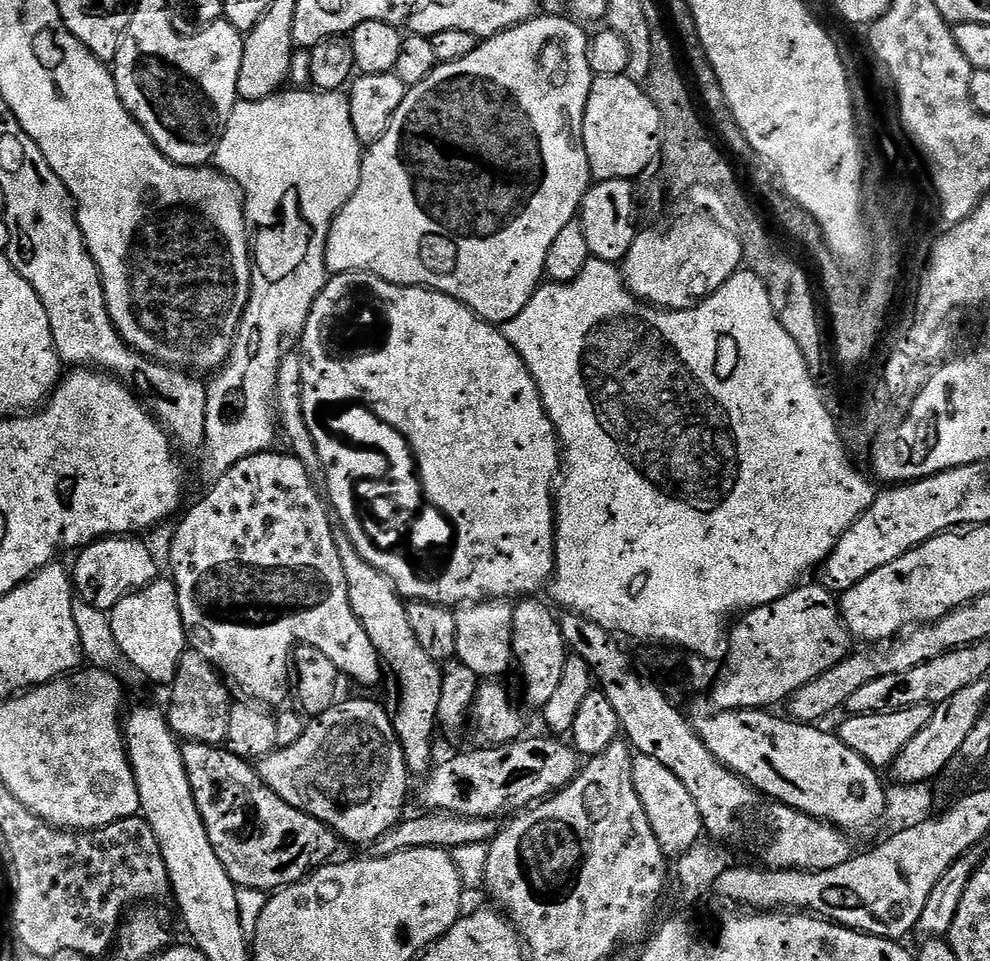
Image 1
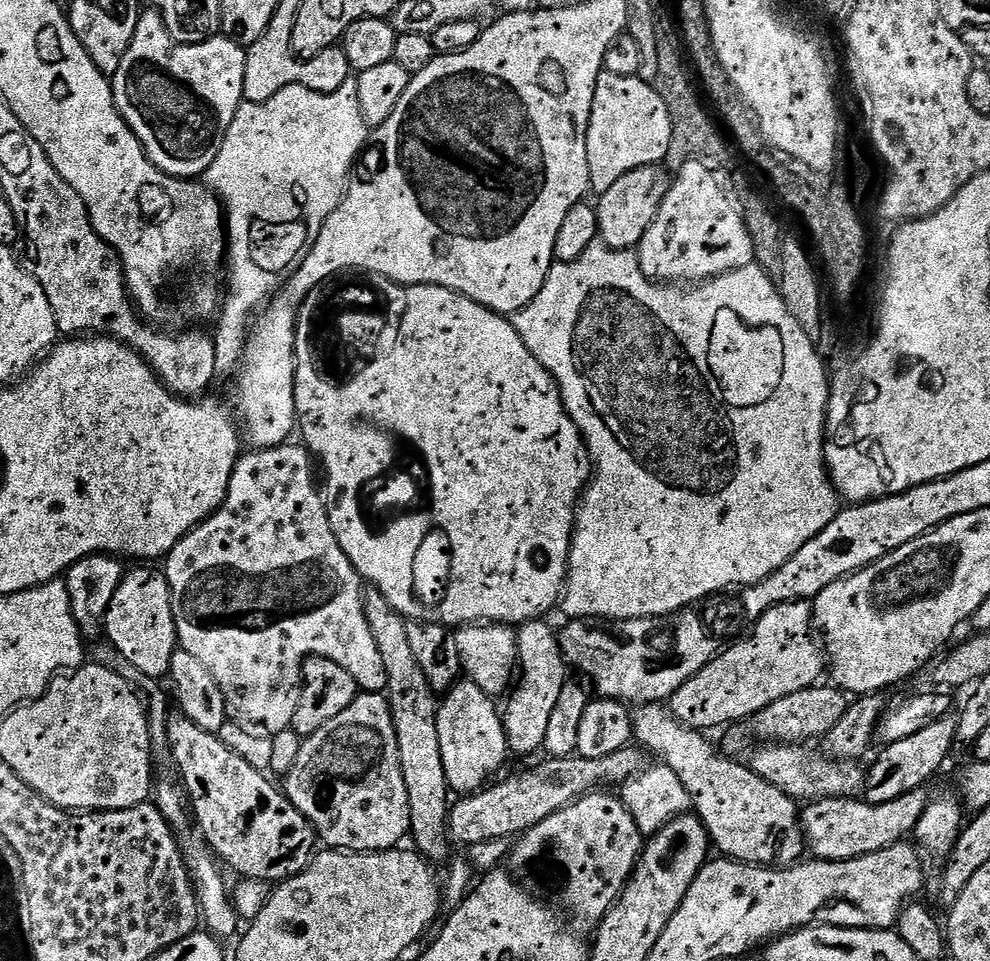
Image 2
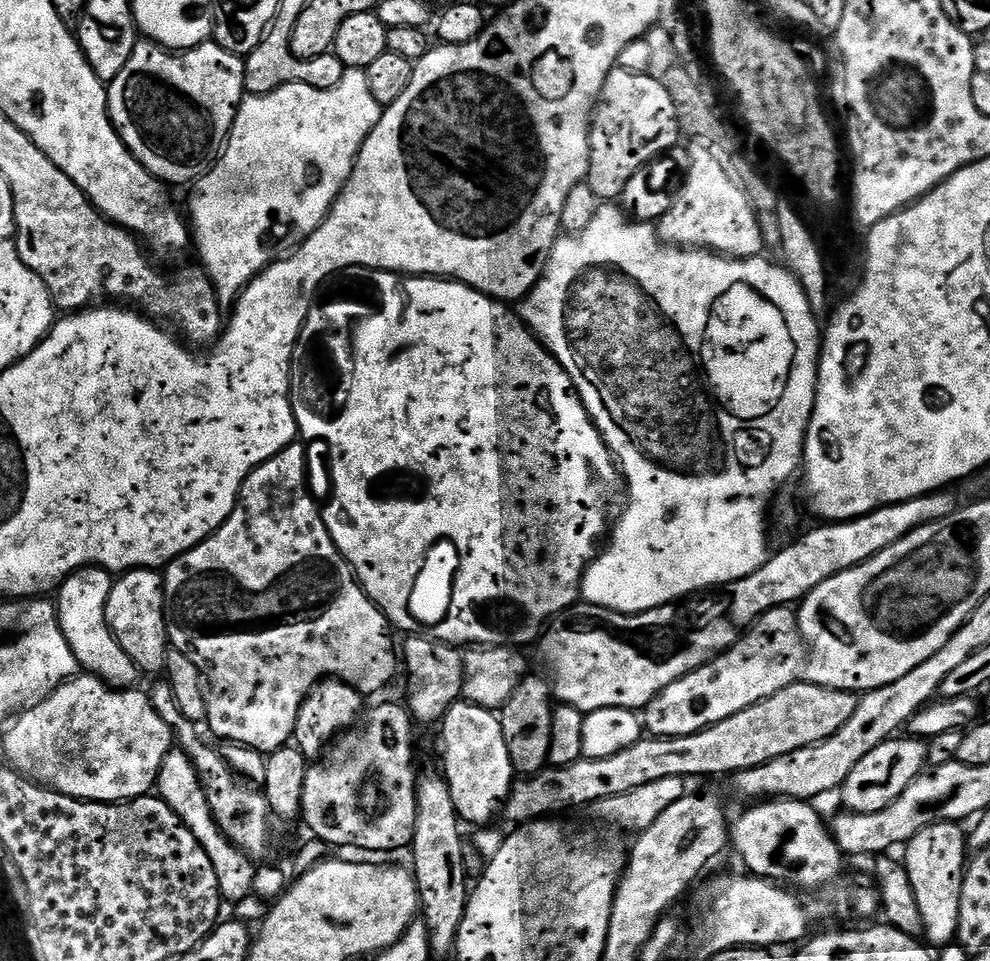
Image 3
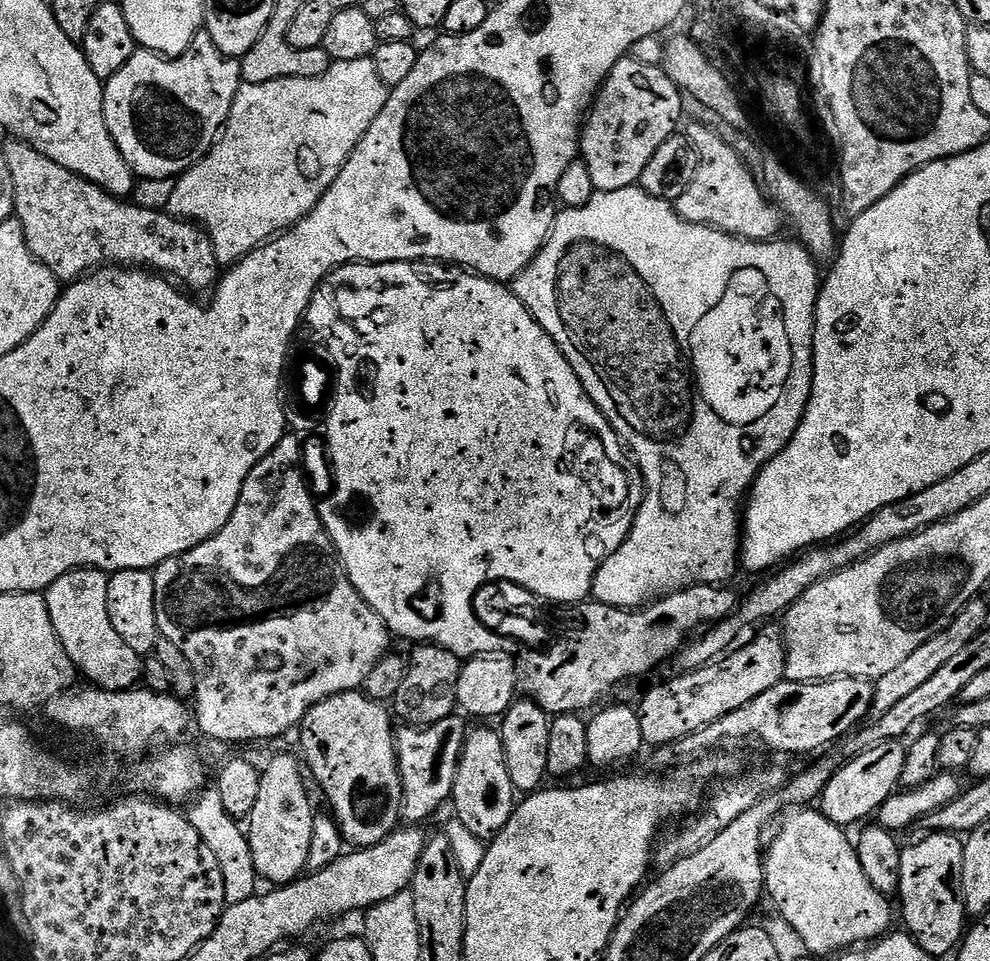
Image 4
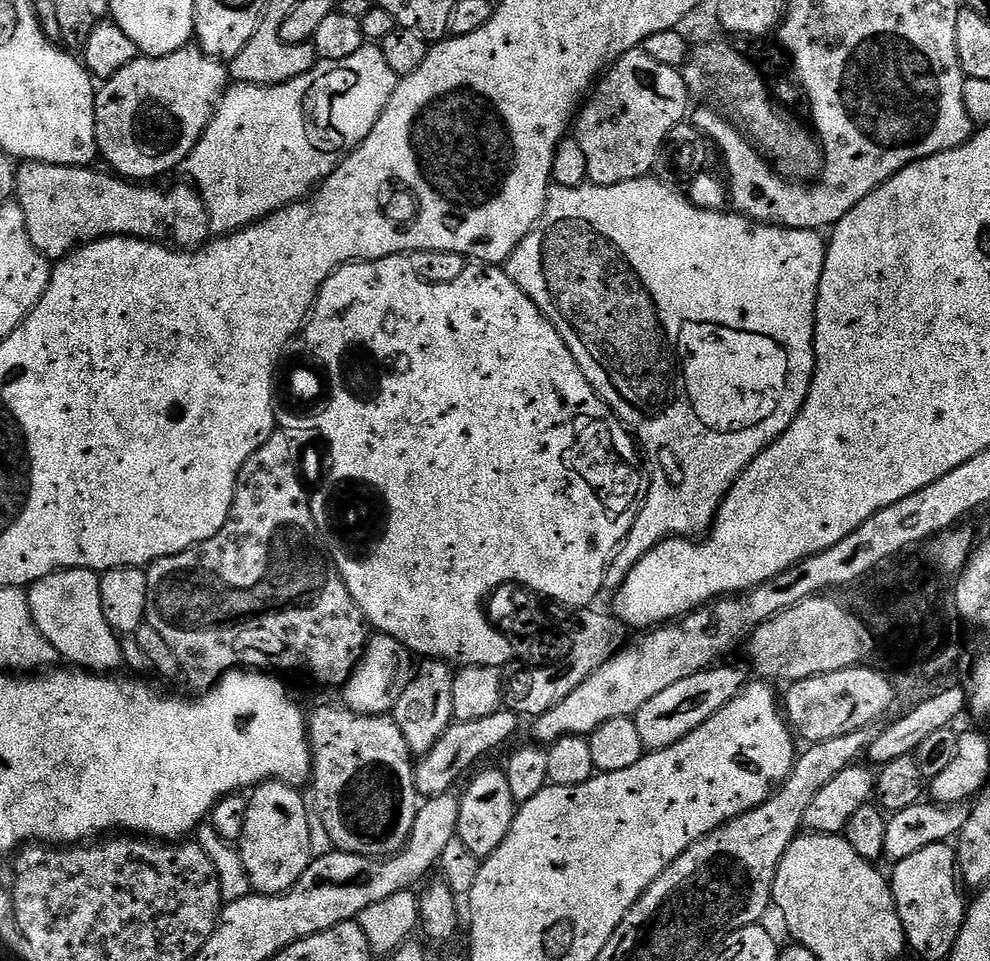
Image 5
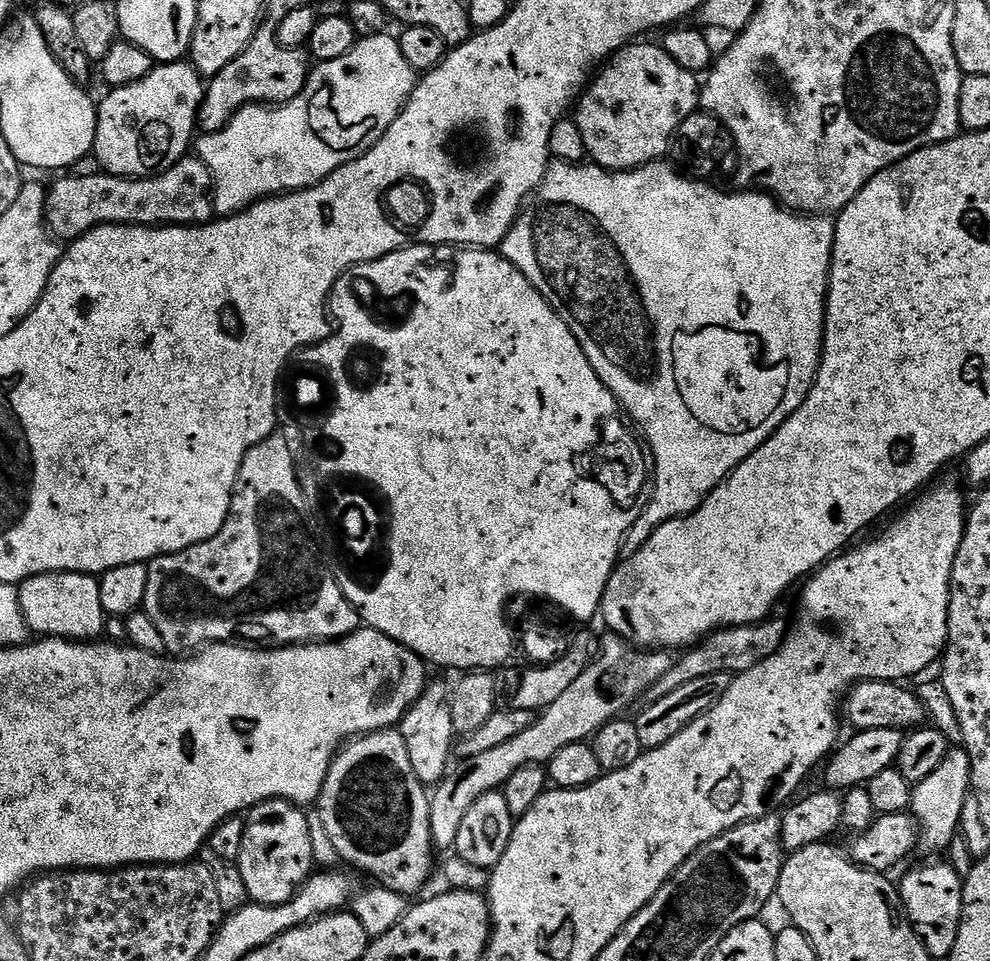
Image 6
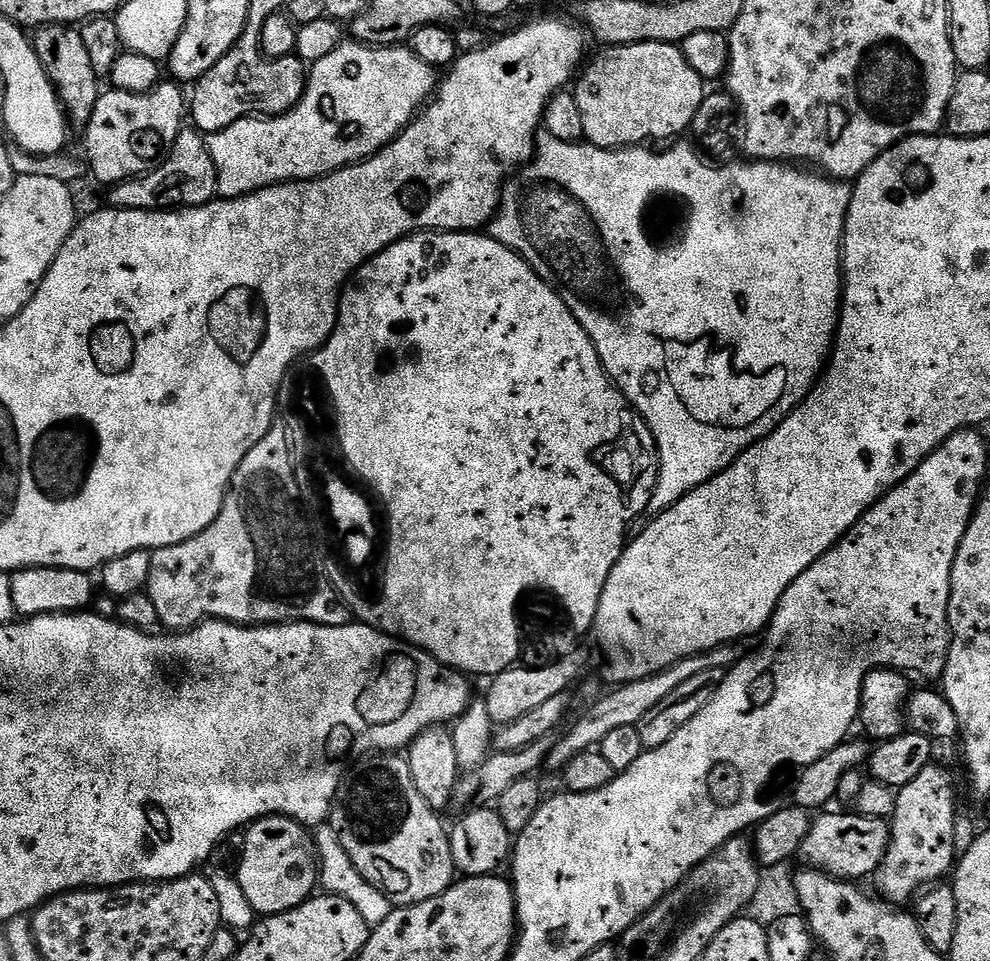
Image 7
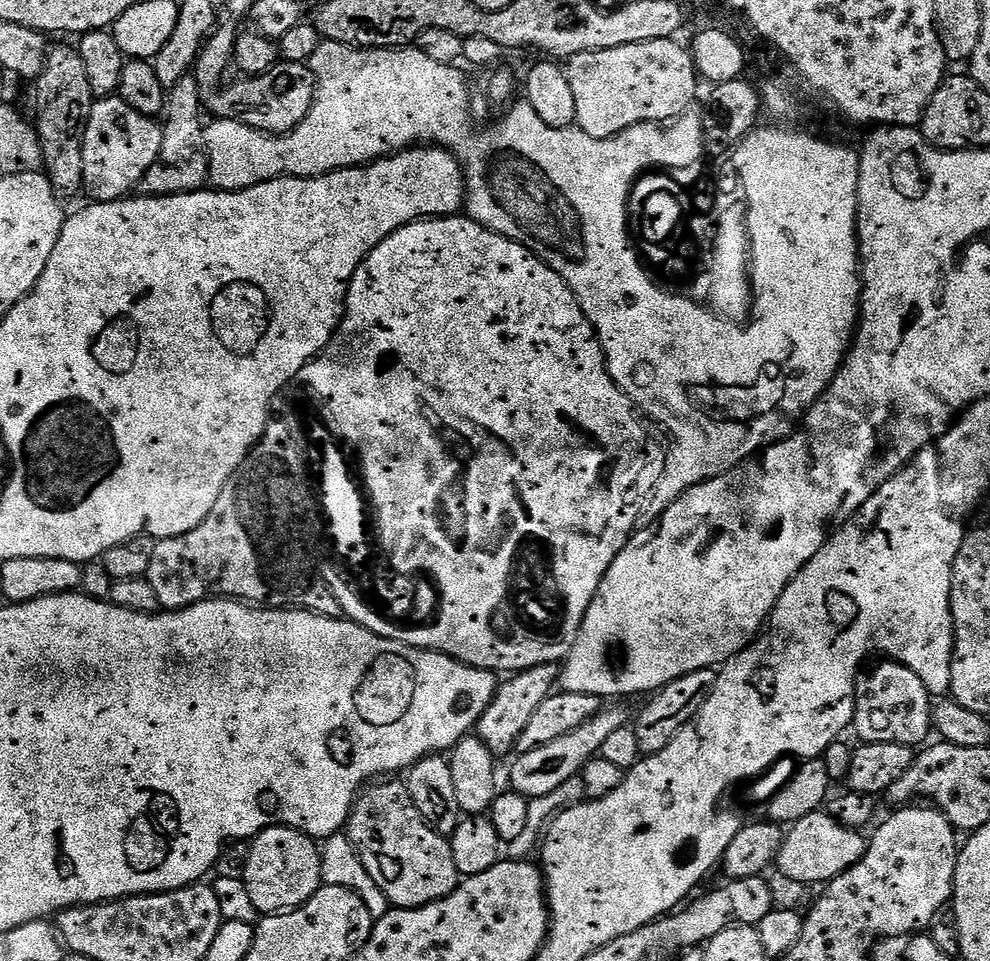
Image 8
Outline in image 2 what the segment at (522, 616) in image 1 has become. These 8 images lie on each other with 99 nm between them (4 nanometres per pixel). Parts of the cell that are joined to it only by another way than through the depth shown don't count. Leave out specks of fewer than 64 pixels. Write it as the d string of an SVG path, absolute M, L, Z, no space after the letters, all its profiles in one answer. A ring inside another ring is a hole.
M544 618L528 620L519 625L516 634L518 679L507 697L508 709L505 707L502 712L508 750L513 757L532 756L543 749L550 713L558 702L558 694L562 694L562 686L569 679L570 665L560 652L557 629L552 629L548 622Z

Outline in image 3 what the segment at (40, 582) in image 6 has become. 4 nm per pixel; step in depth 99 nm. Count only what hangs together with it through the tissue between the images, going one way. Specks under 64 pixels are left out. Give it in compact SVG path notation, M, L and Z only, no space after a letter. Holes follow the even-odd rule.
M95 566L81 568L64 577L58 588L60 597L54 600L56 615L60 618L62 634L66 634L66 642L70 642L70 650L74 650L77 665L85 673L100 677L114 688L132 688L138 675L137 666L126 650L118 646L106 622L106 602L110 598L113 583L113 573L107 568Z

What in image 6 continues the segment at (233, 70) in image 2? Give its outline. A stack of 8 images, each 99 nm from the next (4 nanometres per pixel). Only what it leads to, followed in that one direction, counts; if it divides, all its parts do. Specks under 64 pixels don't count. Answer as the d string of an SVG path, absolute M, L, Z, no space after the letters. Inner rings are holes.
M177 62L174 64L160 64L153 67L150 74L146 74L146 78L142 78L138 83L130 86L122 86L121 88L111 89L107 94L108 97L104 101L99 101L98 111L96 113L96 147L94 154L98 158L101 169L109 176L126 176L129 178L143 178L145 176L155 176L166 170L170 170L184 156L189 155L190 149L194 144L194 137L198 132L198 121L200 119L200 104L204 100L205 81L199 72L188 62Z

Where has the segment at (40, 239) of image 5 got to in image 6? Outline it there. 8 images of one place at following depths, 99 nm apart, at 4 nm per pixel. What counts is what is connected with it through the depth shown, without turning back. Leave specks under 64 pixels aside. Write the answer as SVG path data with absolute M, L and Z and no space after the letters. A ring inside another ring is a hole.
M184 156L170 170L155 176L129 178L126 176L109 176L101 174L94 178L64 174L61 180L53 182L47 189L45 198L45 221L49 233L57 241L71 242L92 228L103 224L143 224L145 226L171 226L173 224L207 224L213 219L212 175L199 156Z

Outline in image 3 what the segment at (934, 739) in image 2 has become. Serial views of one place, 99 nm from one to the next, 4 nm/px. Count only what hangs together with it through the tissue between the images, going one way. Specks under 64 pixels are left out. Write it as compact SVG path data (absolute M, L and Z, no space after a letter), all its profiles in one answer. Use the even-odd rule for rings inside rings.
M920 738L900 739L883 740L854 766L854 770L850 770L846 782L838 790L838 797L847 811L877 812L890 806L890 802L894 802L898 794L902 794L902 790L925 771L928 744Z

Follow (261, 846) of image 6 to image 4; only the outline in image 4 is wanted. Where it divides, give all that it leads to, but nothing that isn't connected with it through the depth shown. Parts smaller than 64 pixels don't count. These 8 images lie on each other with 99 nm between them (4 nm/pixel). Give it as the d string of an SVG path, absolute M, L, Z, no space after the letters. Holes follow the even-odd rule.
M276 756L265 768L263 766L257 802L246 819L246 833L257 874L261 881L269 880L272 886L283 886L299 880L305 875L310 858L314 807L307 797L308 785L301 761L297 757L296 760L292 756Z

